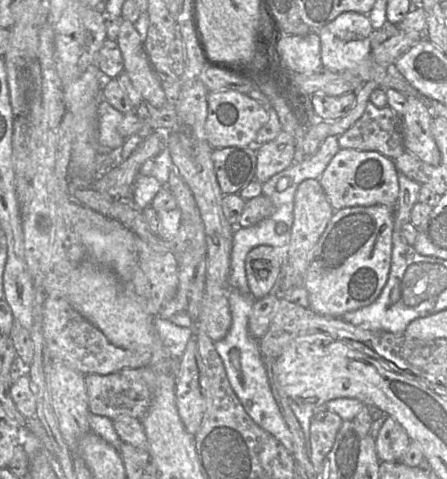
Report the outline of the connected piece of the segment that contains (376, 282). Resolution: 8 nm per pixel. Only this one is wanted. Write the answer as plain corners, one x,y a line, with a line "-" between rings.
385,205
348,207
334,212
306,268
303,286
308,295
308,309
322,316
341,318
345,313
366,307
378,298
390,272
393,222
393,208

